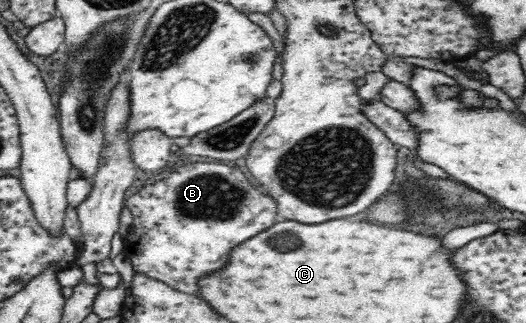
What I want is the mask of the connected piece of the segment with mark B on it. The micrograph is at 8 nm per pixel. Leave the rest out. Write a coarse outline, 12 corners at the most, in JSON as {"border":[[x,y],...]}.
{"border":[[179,164],[124,202],[134,272],[197,297],[278,220],[237,167]]}

